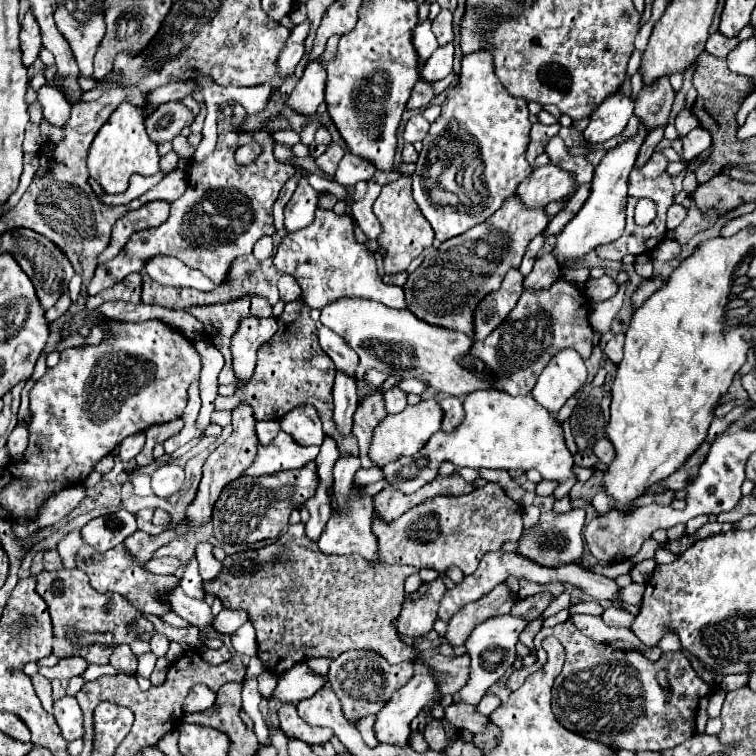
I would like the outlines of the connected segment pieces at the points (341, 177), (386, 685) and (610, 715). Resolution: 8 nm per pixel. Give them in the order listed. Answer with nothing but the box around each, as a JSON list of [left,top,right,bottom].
[[335,153,375,185],[327,651,417,725],[535,621,715,751]]

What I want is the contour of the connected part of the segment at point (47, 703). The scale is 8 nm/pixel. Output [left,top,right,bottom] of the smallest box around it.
[33,675,53,715]

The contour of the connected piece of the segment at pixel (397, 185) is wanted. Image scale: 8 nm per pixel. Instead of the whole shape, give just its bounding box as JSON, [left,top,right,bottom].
[373,175,433,273]

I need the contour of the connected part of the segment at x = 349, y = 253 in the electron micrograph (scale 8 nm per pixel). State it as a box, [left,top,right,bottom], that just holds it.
[273,209,405,309]

